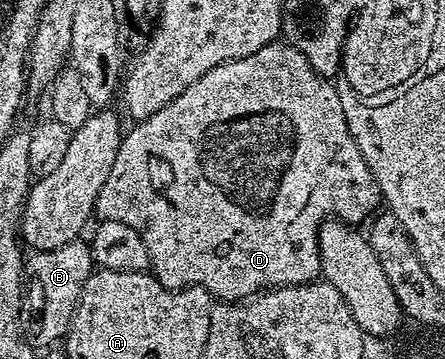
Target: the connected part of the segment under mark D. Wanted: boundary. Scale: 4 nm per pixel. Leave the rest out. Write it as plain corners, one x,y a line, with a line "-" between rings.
287,41
271,43
258,49
258,53
250,57
235,59
232,63
223,63
210,69
210,73
194,81
190,89
174,97
172,103
158,109
158,113
154,113
149,119
139,120
135,126
129,135
127,132
120,140
118,157
114,157
116,167
110,169
108,183
102,185
95,214
100,215
101,220
122,221
122,225
130,225
130,229
134,229
138,237
142,237
148,250
151,274
171,291
179,291
181,287
205,287
216,301
248,301
278,287
293,287
299,283
319,280
320,250
316,235
321,225
329,217
335,217
349,225
360,225
360,222
363,224
373,214
372,206
376,202
379,204
382,199
374,173
370,165
366,165
346,125
346,113
342,113
342,101
338,101
336,83
319,75
307,57

